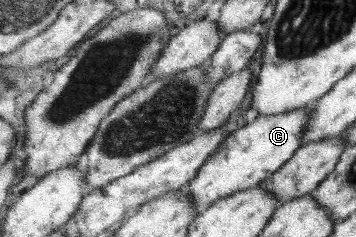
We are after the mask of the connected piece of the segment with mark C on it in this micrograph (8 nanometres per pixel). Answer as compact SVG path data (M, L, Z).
M314 105L300 107L281 115L252 115L245 127L237 128L232 134L227 135L218 150L210 155L210 158L201 166L198 174L188 183L190 188L188 195L194 199L196 209L199 212L203 211L203 209L215 205L215 202L220 199L235 195L238 191L262 185L275 172L281 170L294 157L295 152L304 145L304 131L308 128L307 124L310 123L312 106Z

